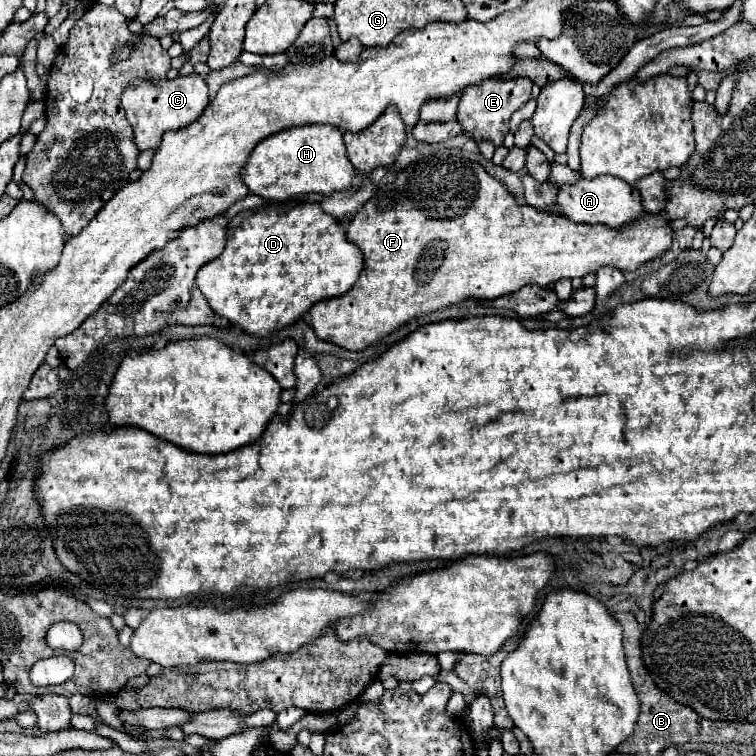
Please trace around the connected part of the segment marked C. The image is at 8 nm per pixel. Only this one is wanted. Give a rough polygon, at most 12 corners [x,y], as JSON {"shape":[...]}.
{"shape":[[196,72],[132,80],[122,106],[138,150],[198,120],[208,86]]}

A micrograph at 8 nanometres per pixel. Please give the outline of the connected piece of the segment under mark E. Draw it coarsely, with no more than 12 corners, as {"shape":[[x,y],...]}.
{"shape":[[484,80],[462,92],[456,118],[500,146],[530,80]]}

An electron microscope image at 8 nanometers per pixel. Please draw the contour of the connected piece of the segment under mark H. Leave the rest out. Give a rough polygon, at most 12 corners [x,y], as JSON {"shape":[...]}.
{"shape":[[294,126],[240,170],[264,200],[350,188],[342,132]]}

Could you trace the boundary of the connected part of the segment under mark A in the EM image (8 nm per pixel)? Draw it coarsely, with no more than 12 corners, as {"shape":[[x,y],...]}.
{"shape":[[614,176],[558,188],[560,214],[618,228],[640,218],[638,192]]}

